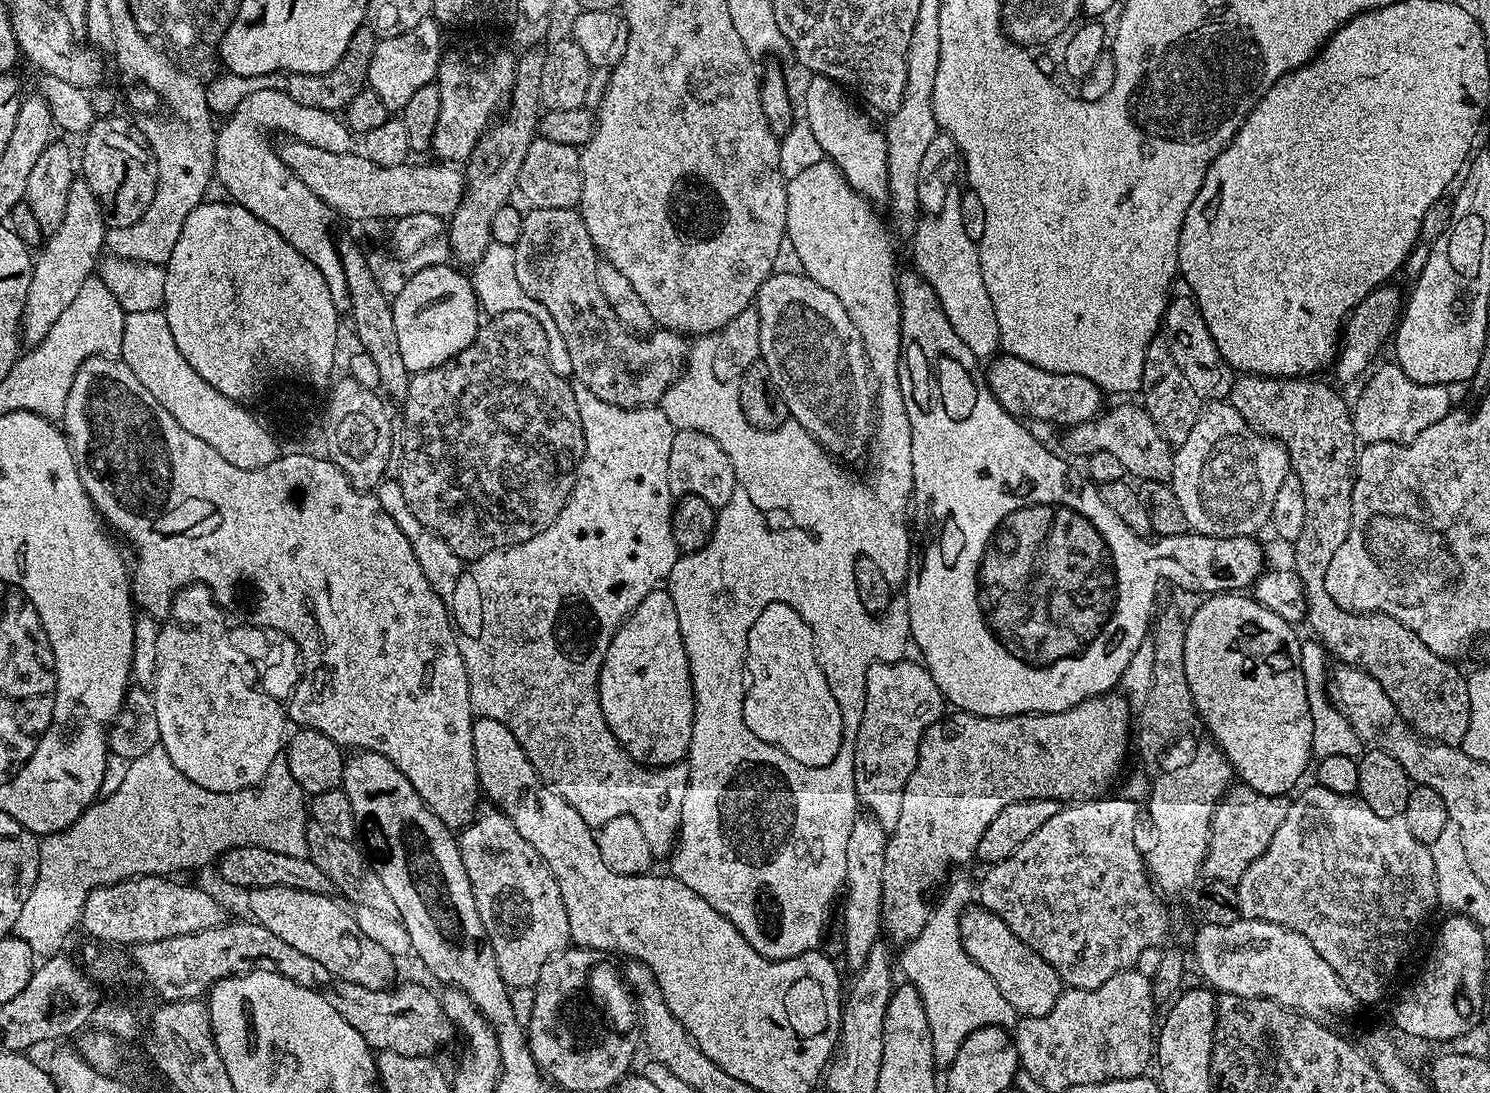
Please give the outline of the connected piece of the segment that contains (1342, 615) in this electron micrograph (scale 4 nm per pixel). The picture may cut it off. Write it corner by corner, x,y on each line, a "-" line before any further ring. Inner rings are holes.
1240,374
1232,381
1232,389
1226,398
1227,403
1234,406
1234,410
1238,410
1238,414
1242,414
1242,418
1251,428
1256,431
1259,436
1269,436
1271,440
1277,440
1280,445
1288,451
1288,462
1290,465
1291,475
1298,478
1298,482
1302,482
1302,494
1306,497
1306,523
1302,525
1302,534
1298,534
1298,538
1294,541
1296,548
1292,552
1291,563
1294,570
1298,574
1298,578
1304,587
1304,600
1308,603
1308,611
1306,613
1307,623
1312,623
1315,639
1324,645
1327,655
1340,659
1339,663
1344,666
1355,666
1363,672
1368,672
1382,686
1382,690
1386,690
1386,694
1396,705
1397,710
1402,714
1402,718
1407,724
1425,740
1433,741
1437,744
1450,744
1460,746
1464,743
1464,735
1470,726
1470,690
1465,673
1456,669
1457,665
1450,660
1443,660
1438,654
1434,654
1434,650
1430,650
1430,646
1426,646
1426,642
1422,642
1422,638
1418,638
1406,626
1402,626
1402,622
1398,622
1394,618
1390,618
1381,612
1347,612
1338,606
1338,602
1334,602
1334,598
1330,598
1330,593
1326,591
1326,566
1330,562
1332,552
1338,550
1338,546
1342,546
1342,542
1346,538
1346,534
1350,530
1350,522
1352,521
1352,491
1354,490
1354,482
1356,481
1356,457
1358,455
1358,441
1356,439
1356,431
1352,425
1352,410
1349,401
1344,401
1334,389
1328,384
1323,384
1320,378
1301,378
1299,376
1249,376

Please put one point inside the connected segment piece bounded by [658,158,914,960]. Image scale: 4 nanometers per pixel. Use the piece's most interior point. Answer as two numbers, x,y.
763,838

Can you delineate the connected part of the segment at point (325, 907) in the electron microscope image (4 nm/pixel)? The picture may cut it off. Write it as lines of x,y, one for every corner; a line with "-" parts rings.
290,886
250,888
246,896
248,912
252,915
249,917
255,923
266,926
270,934
294,946
294,950
306,954
306,958
314,958
320,969
329,972
329,977
354,982
354,986
366,986
366,990
393,987
397,979
397,957
389,954
386,946
378,946
378,942
366,938
366,934
358,930
355,915
339,899
332,900
331,895
310,894
310,890
294,890

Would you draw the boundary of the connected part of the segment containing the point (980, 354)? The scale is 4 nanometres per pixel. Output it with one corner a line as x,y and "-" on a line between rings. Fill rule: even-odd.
953,190
946,194
946,206
935,214
923,217
924,221
916,228
912,236
912,256
916,259
915,271
938,294
954,334
970,348
978,358
992,358
1000,348
998,318
994,318
994,306
990,294
986,294
986,282
982,282
980,249
977,241
971,240
962,230
961,193

